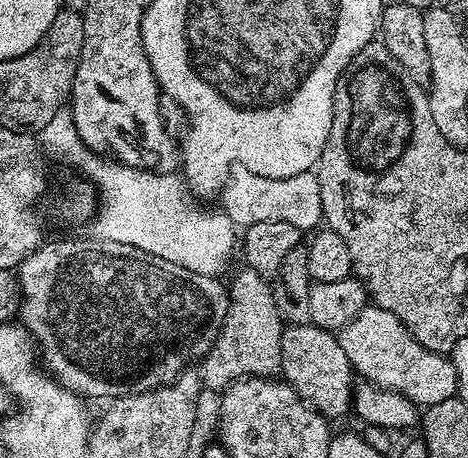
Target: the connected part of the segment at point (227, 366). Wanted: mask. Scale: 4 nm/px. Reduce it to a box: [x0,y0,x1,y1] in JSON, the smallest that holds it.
[202,270,285,389]

